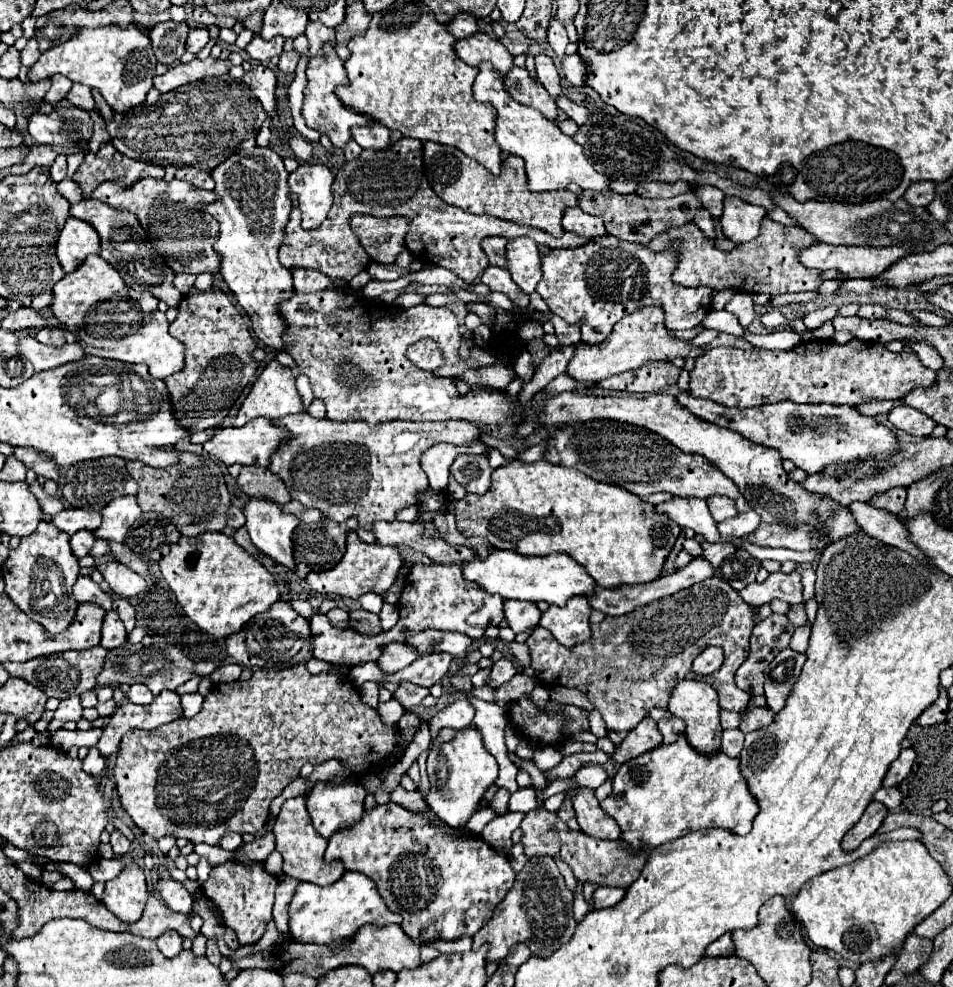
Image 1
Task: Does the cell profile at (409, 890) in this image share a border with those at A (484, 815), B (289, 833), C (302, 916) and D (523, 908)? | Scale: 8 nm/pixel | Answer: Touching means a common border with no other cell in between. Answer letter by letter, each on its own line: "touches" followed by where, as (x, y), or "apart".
A: touches (473, 833)
B: touches (333, 859)
C: touches (379, 893)
D: touches (497, 905)

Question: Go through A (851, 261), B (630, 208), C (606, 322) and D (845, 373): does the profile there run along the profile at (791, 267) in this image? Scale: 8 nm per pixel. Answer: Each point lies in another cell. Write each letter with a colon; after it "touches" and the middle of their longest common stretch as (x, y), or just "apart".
A: touches (804, 264)
B: touches (669, 228)
C: touches (676, 268)
D: apart

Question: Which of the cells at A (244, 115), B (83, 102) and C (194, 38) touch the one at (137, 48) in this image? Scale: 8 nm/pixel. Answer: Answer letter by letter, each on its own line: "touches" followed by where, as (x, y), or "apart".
A: touches (129, 109)
B: touches (82, 84)
C: apart

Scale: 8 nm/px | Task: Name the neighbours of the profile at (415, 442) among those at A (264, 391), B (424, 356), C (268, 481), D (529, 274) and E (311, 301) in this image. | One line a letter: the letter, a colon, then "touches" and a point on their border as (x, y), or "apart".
A: touches (288, 414)
B: apart
C: touches (281, 480)
D: apart
E: touches (399, 419)

